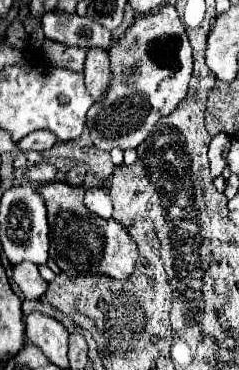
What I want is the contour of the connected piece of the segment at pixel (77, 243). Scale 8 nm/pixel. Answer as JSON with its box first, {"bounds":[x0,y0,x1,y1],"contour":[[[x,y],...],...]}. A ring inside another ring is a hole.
{"bounds":[37,182,137,280],"contour":[[[51,182],[41,184],[37,192],[45,198],[47,218],[49,218],[49,234],[51,234],[51,258],[57,262],[61,272],[67,276],[111,276],[115,280],[125,280],[137,260],[137,244],[131,240],[127,228],[115,218],[101,218],[91,214],[83,204],[85,188],[71,186],[67,182]]]}

